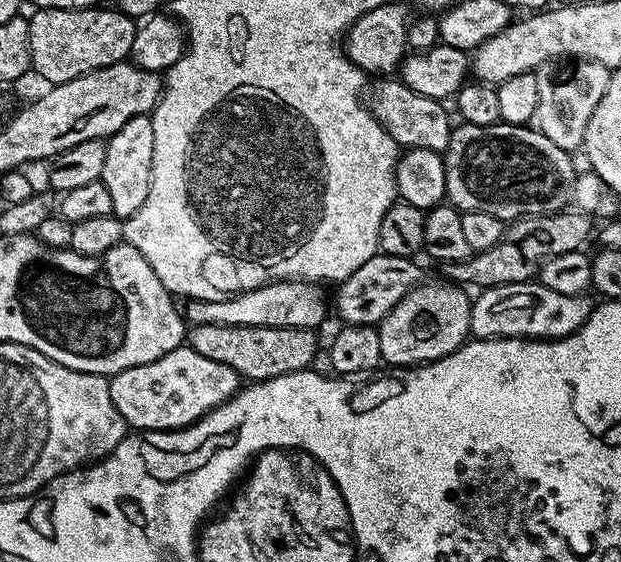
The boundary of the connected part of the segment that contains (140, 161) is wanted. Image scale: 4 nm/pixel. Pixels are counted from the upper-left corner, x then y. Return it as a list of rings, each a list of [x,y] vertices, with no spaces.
[[[149,115],[128,118],[116,134],[106,140],[104,170],[101,182],[112,194],[112,213],[119,218],[136,214],[148,198],[148,186],[152,182],[152,150],[156,146],[156,134],[152,134],[152,119]]]

